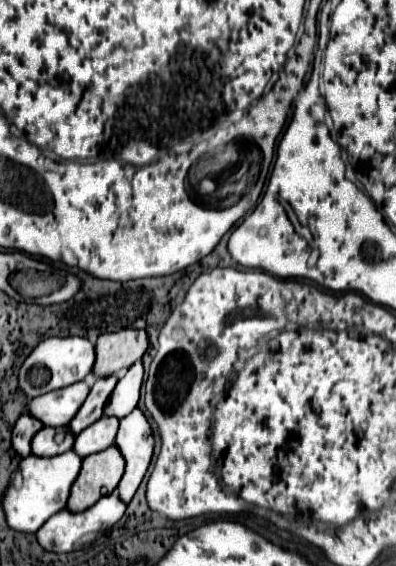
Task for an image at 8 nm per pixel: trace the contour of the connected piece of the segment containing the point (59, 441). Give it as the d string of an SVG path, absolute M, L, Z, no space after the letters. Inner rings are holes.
M43 427L31 443L31 449L39 457L51 457L61 455L69 451L75 443L75 435L69 427Z

